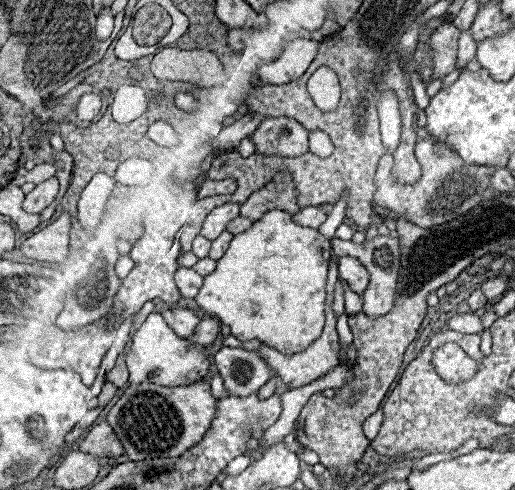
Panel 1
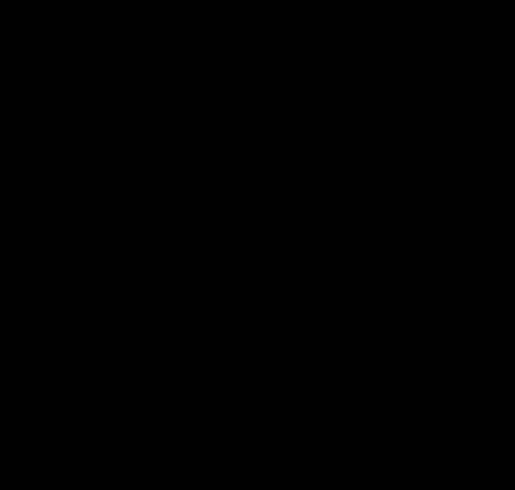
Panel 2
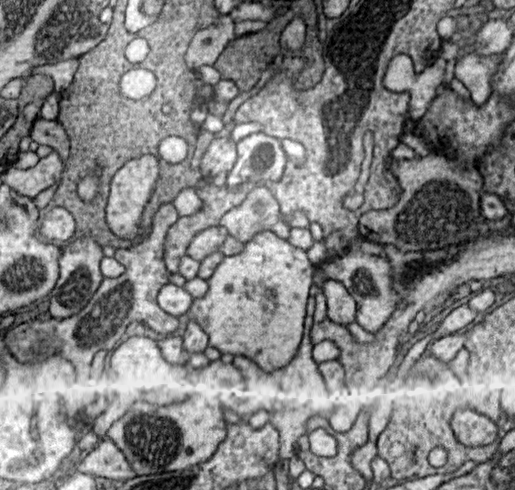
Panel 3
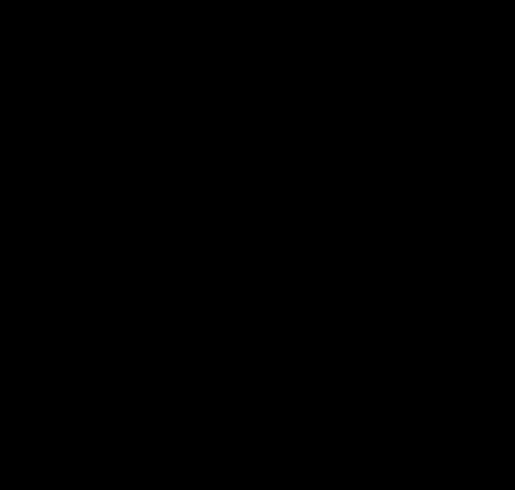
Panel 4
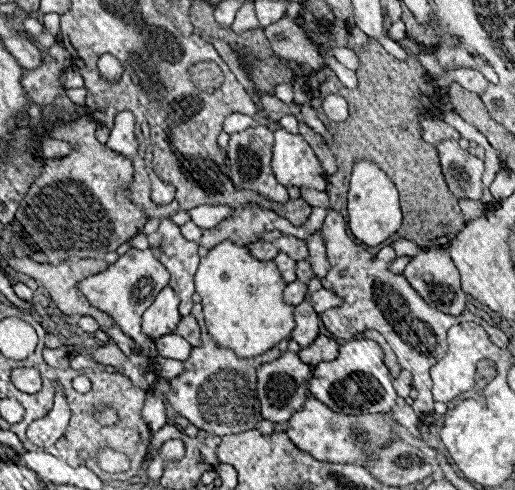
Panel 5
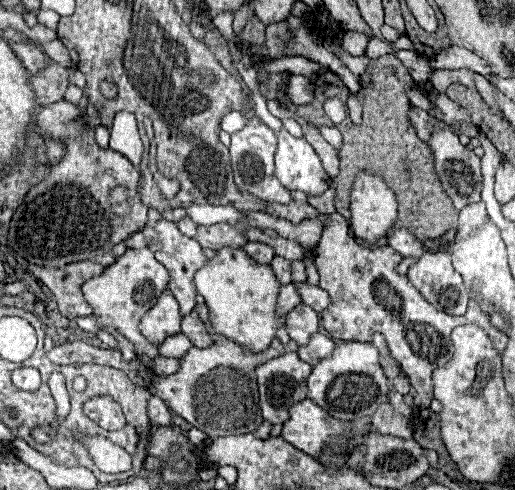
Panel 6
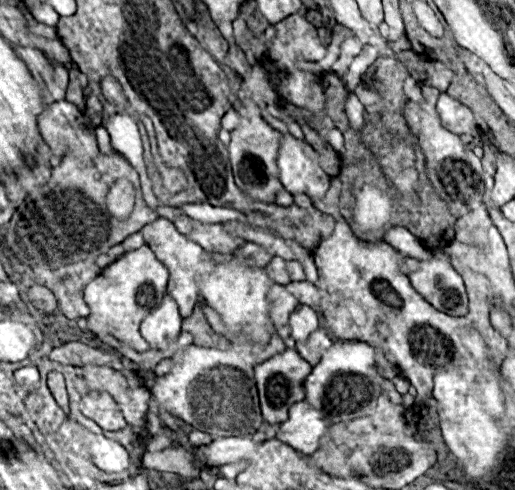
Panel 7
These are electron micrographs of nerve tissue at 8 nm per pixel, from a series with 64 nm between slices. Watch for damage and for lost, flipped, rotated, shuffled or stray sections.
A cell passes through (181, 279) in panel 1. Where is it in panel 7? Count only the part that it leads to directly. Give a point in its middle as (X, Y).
(305, 292)

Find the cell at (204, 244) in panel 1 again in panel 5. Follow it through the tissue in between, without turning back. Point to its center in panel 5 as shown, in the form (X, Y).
(303, 270)

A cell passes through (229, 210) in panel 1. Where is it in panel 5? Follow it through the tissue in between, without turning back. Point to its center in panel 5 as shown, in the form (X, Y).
(296, 248)

